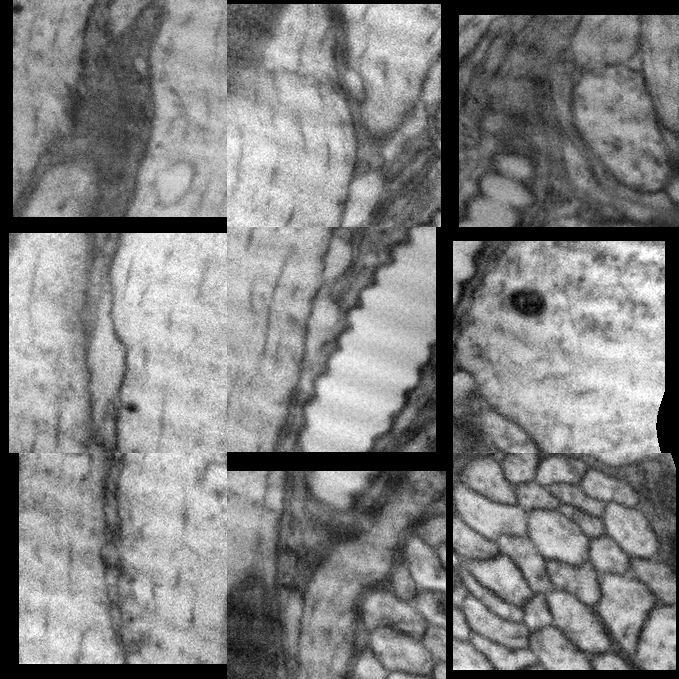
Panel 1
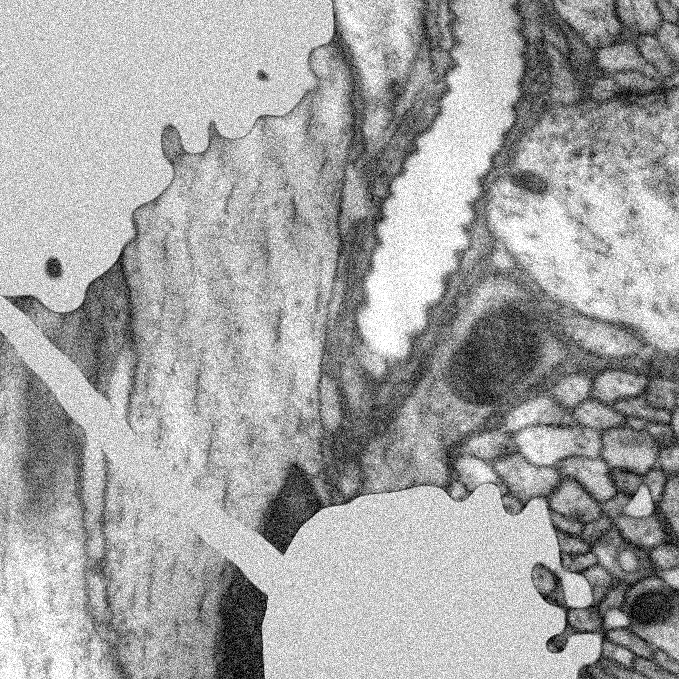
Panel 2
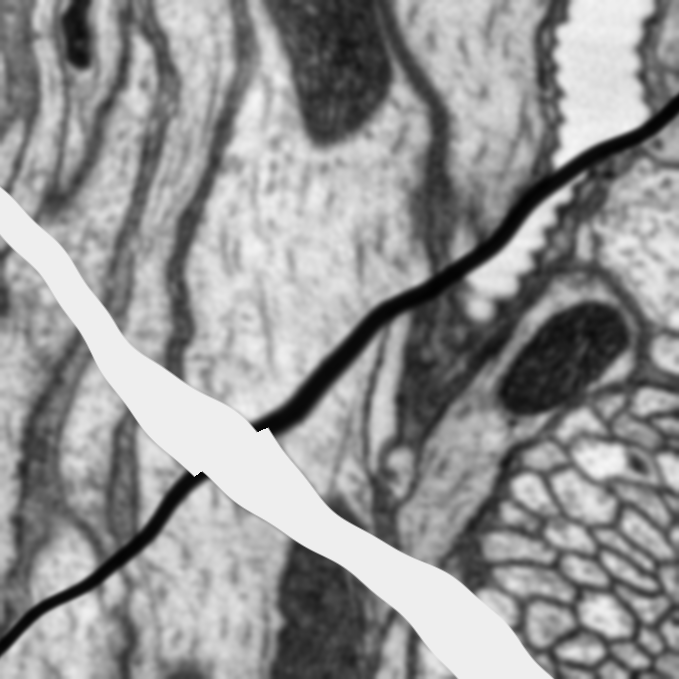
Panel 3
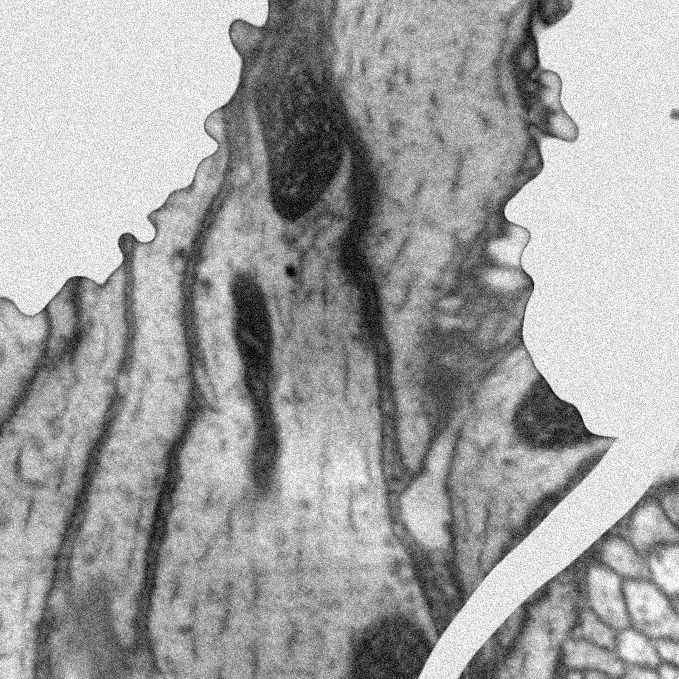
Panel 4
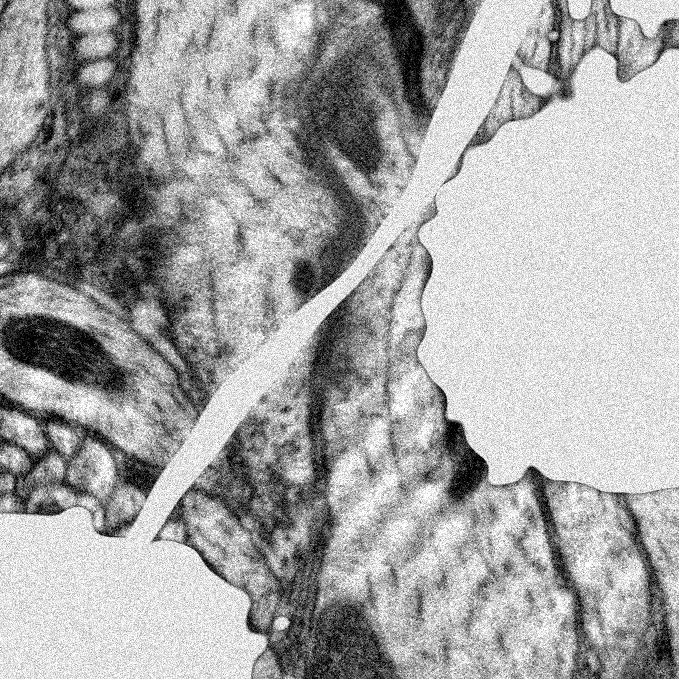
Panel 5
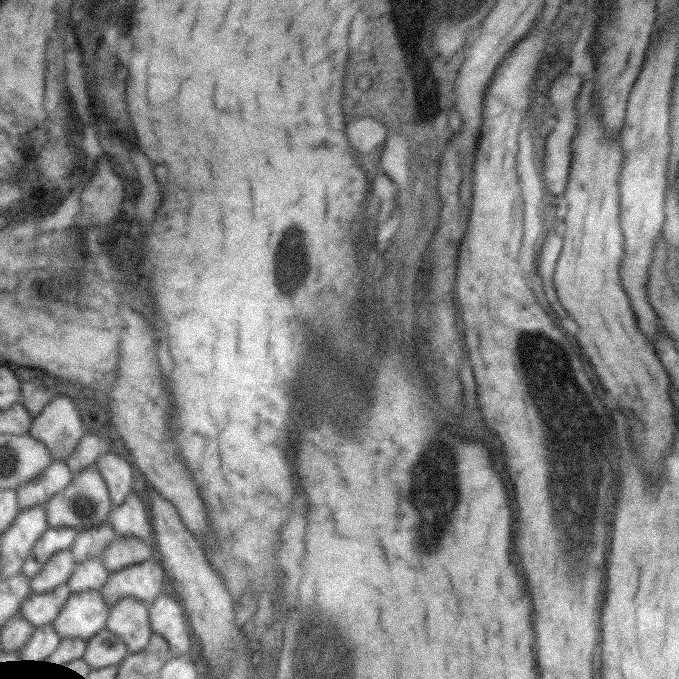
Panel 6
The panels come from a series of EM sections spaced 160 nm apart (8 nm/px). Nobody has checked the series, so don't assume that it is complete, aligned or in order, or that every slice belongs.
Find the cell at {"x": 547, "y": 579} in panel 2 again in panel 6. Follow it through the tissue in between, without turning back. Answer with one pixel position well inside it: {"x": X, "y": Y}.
{"x": 84, "y": 616}

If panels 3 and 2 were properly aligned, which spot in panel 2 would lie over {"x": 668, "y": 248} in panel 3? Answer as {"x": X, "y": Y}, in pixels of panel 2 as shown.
{"x": 587, "y": 219}

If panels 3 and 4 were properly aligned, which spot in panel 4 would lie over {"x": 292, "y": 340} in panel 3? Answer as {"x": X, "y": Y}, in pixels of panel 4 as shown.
{"x": 272, "y": 377}

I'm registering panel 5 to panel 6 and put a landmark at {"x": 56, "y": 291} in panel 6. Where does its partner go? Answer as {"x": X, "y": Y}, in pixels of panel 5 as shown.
{"x": 42, "y": 341}

